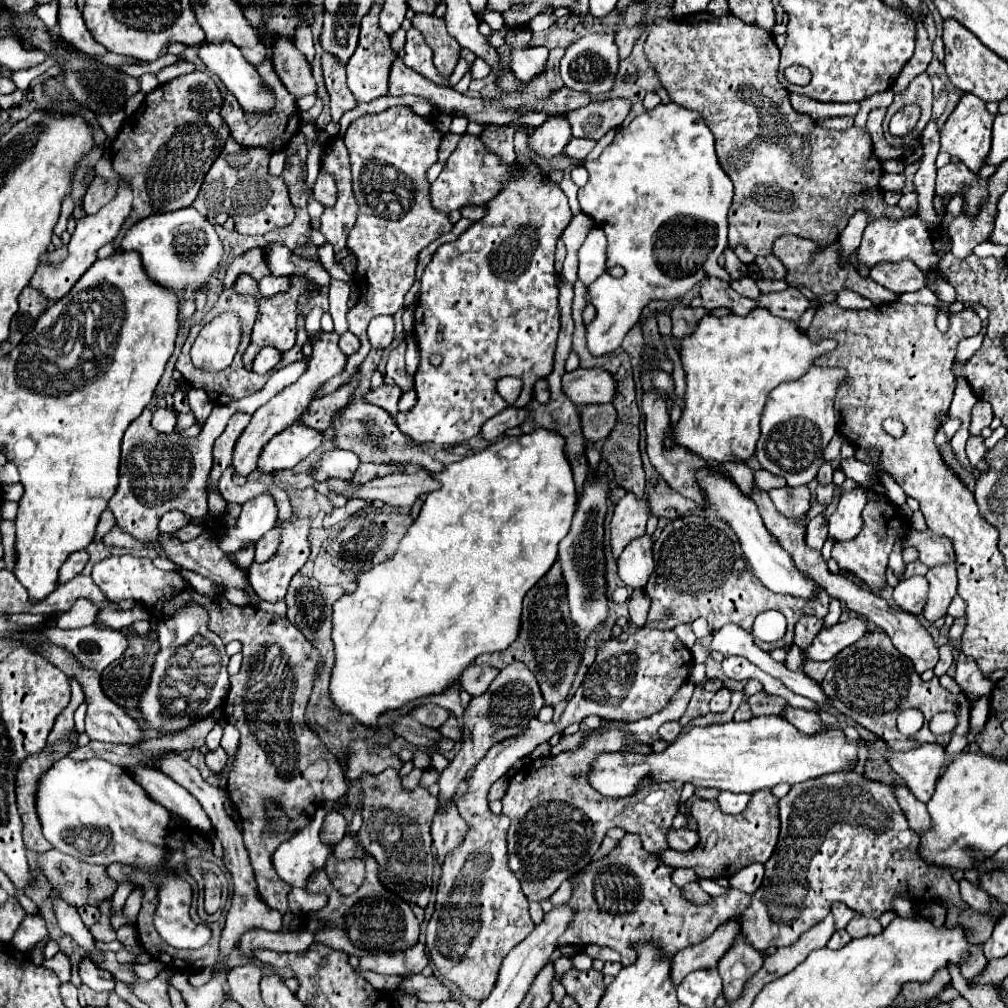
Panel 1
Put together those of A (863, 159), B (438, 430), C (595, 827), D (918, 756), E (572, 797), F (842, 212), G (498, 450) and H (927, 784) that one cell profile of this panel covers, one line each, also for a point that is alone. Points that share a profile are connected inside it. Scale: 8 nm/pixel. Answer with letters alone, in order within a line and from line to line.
A F
B
C E
D H
G

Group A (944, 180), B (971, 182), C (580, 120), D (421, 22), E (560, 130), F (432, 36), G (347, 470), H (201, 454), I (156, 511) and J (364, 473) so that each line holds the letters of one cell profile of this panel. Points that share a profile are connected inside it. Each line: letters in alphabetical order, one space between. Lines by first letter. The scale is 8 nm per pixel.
A B
C
D F
E
G
H I
J

